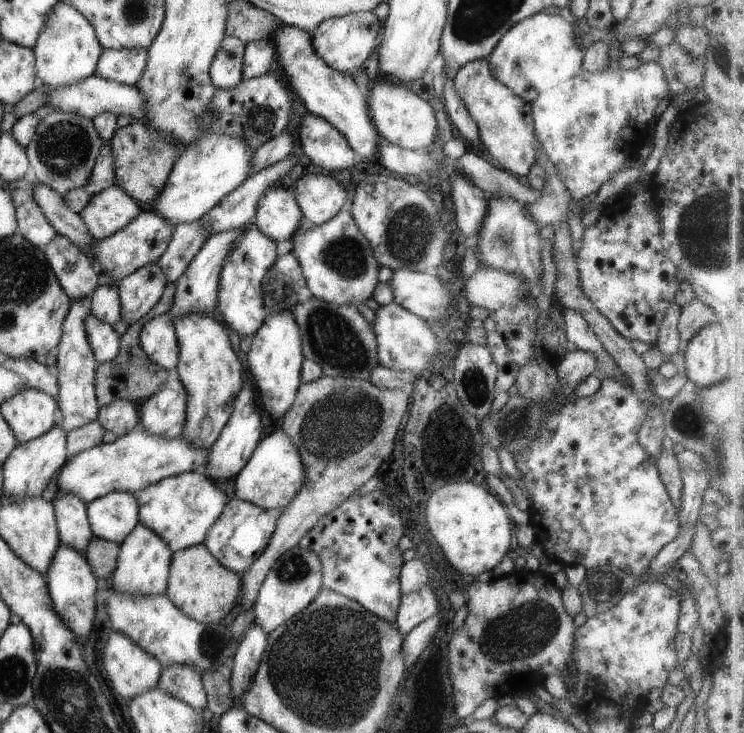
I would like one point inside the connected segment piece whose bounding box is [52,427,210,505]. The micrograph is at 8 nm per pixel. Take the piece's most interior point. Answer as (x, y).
(136, 459)

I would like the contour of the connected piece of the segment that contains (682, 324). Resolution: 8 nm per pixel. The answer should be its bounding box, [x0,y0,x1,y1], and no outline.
[677,300,716,352]

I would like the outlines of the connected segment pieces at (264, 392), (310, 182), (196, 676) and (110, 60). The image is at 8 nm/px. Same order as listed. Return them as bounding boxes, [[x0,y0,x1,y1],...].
[[245,310,304,418],[291,174,346,226],[157,664,206,711],[93,49,146,85]]

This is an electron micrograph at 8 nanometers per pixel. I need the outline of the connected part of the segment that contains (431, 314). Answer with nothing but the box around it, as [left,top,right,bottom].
[389,268,449,322]

